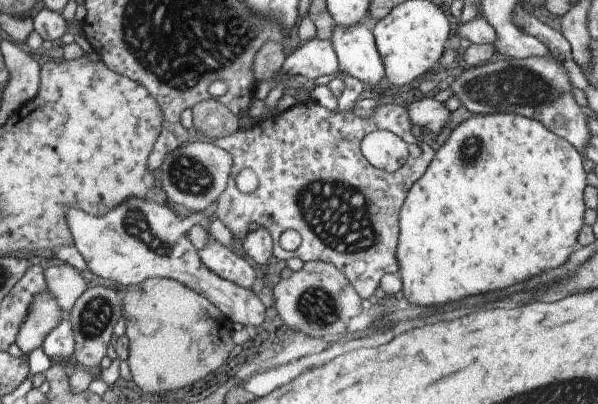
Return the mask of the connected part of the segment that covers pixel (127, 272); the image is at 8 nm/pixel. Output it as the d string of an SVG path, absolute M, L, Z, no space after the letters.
M152 197L154 203L146 202L146 198L127 198L101 217L67 208L67 228L88 272L124 288L154 277L177 280L211 302L230 322L239 322L245 328L258 326L266 312L260 300L250 289L232 284L208 270L198 258L194 242L186 238L194 216L178 220L166 208L162 197Z

